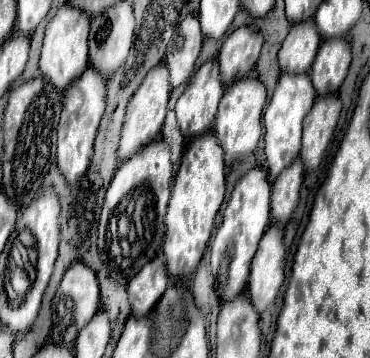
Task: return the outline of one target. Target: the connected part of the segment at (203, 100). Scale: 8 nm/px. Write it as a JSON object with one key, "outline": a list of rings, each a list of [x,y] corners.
{"outline":[[[207,60],[193,74],[189,86],[185,88],[175,106],[177,122],[187,138],[199,136],[211,128],[221,96],[223,84],[217,60]]]}

